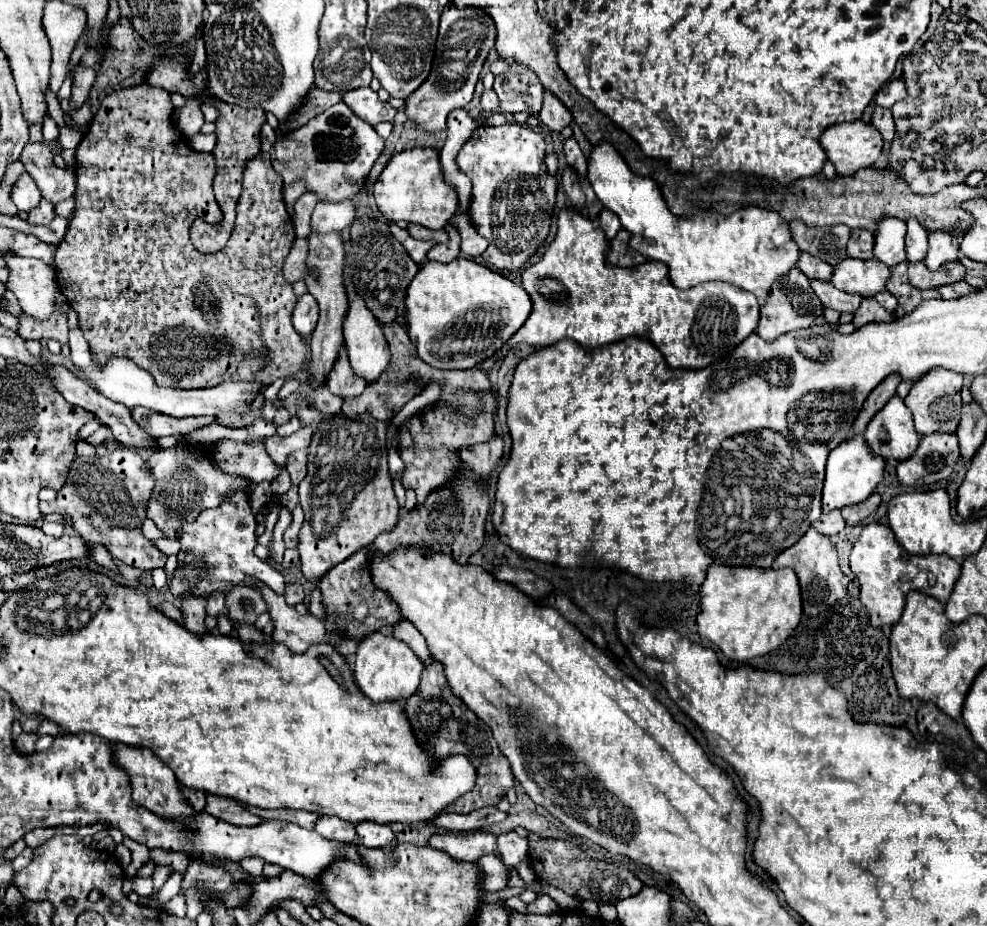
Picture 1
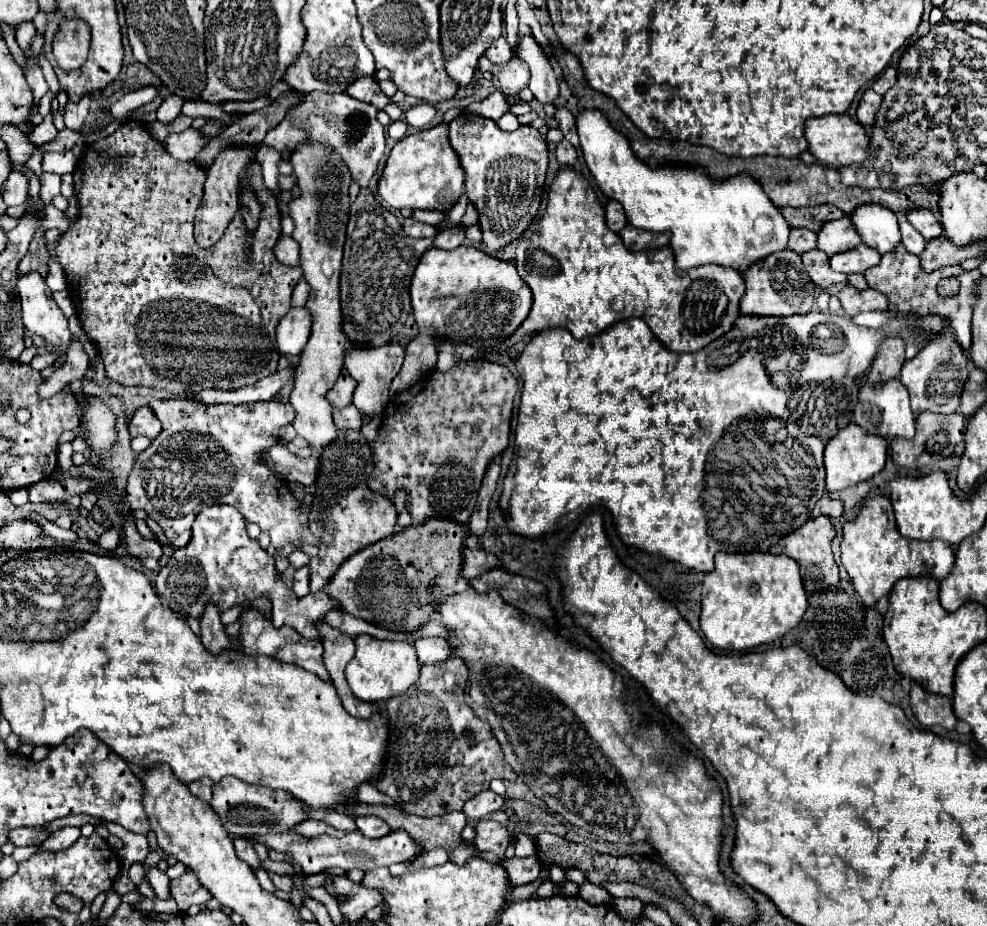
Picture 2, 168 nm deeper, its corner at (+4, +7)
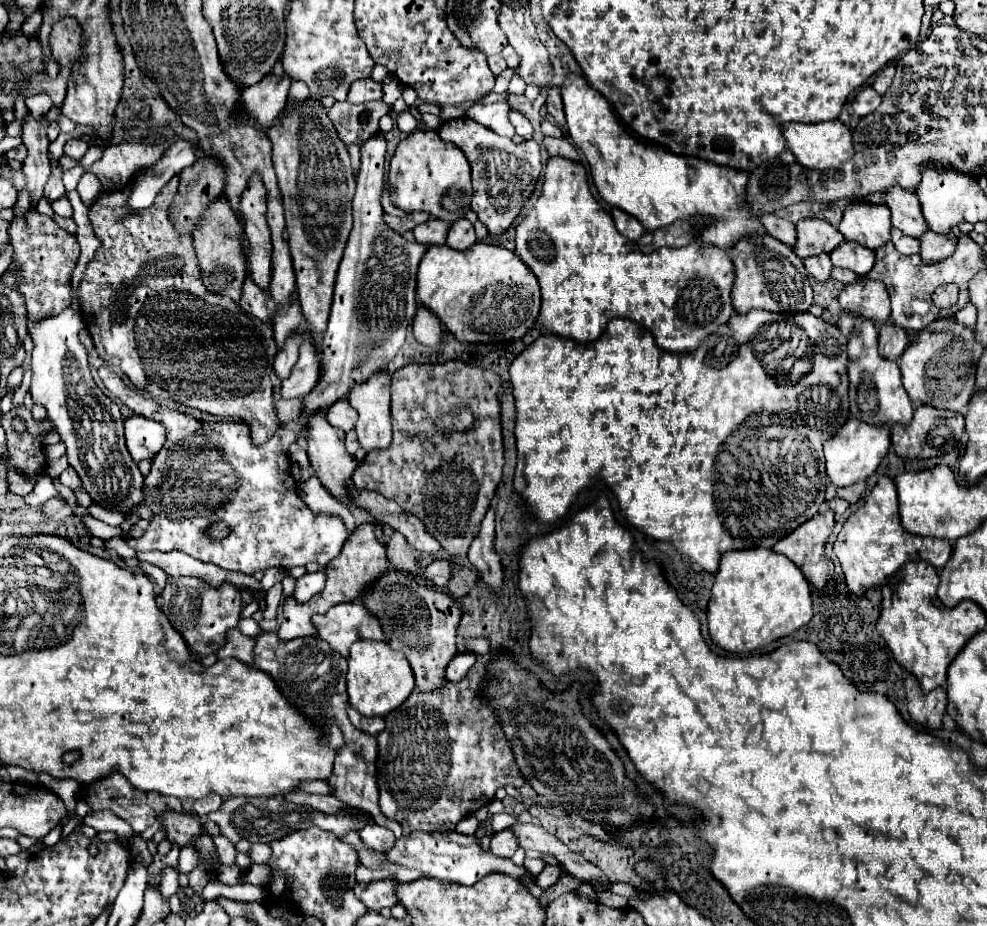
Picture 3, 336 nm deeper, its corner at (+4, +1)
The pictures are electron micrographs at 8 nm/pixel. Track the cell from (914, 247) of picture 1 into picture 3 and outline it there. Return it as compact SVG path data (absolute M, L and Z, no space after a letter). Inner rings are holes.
M892 229L892 243L904 255L920 253L920 241L914 239L914 237L906 237L900 229Z

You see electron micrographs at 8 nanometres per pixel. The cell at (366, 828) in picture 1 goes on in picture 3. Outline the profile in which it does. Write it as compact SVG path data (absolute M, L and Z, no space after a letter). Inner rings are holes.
M368 823L366 827L362 827L360 837L368 847L372 847L376 851L390 849L390 845L394 845L394 839L396 839L390 829L386 829L382 825L376 825L376 823Z

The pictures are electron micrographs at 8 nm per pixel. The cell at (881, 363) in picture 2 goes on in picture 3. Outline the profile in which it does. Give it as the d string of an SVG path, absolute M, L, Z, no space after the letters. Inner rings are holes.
M882 323L878 327L878 351L882 357L886 359L900 359L900 355L904 353L904 349L908 347L908 337L906 331L898 325L890 325L890 323Z

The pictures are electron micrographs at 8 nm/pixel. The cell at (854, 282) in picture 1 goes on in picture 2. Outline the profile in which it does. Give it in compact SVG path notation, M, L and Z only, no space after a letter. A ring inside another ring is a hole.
M860 243L860 247L854 247L854 251L844 251L836 253L830 257L830 265L834 271L840 273L864 273L870 267L876 267L880 263L880 253L874 251L872 247L866 247Z

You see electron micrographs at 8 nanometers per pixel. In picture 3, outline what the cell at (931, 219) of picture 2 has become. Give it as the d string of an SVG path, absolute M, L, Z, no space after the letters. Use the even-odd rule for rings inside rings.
M888 189L884 195L884 203L892 211L892 227L916 239L926 233L926 221L914 193L906 189Z

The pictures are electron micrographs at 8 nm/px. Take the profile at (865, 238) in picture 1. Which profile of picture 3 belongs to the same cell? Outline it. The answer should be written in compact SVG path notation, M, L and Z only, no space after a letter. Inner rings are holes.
M822 219L800 221L796 229L798 229L798 245L794 247L794 253L798 253L798 257L802 259L832 253L838 245L846 241L834 225Z

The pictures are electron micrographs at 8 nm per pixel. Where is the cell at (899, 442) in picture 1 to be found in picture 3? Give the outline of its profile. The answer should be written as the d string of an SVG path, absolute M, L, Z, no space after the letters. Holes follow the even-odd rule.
M842 313L836 321L838 329L848 337L848 377L850 377L850 415L858 421L870 425L910 425L912 405L902 389L900 369L894 361L878 355L878 329L872 321L862 321L862 317L850 317Z

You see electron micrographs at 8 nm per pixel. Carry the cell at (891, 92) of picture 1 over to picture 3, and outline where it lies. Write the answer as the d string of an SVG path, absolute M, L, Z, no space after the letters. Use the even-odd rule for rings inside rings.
M894 65L884 67L884 69L882 69L882 71L876 75L876 79L874 79L874 83L872 83L874 91L876 91L876 93L880 93L880 95L884 95L884 93L888 91L888 87L892 85L894 73L896 73L896 67L894 67Z

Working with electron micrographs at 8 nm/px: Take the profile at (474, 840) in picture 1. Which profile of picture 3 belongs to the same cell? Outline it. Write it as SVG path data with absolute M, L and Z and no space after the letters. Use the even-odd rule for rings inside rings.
M504 829L504 831L492 835L490 851L496 857L512 857L516 849L518 849L518 841L516 841L514 833L510 833L510 829Z

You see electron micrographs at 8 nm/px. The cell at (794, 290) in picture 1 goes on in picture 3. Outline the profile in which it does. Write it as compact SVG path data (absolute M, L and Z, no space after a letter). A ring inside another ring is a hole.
M770 237L770 241L738 241L728 255L736 267L736 281L732 289L736 313L748 313L752 309L772 313L802 313L810 309L814 291L802 259L792 247Z

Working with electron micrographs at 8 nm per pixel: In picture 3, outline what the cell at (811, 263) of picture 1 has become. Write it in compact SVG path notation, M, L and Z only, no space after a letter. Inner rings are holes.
M762 215L762 221L766 221L766 229L770 229L772 237L776 237L778 241L784 241L790 247L796 245L796 225L794 223L786 219L778 219L776 215Z

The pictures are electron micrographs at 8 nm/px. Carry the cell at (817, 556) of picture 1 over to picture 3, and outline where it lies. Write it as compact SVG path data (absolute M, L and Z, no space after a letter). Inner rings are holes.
M826 511L824 515L818 513L802 529L796 529L794 533L786 535L782 541L778 541L772 551L786 555L794 565L798 565L806 577L806 581L814 589L826 587L826 583L832 579L834 569L832 561L824 555L824 545L834 529L834 513Z

